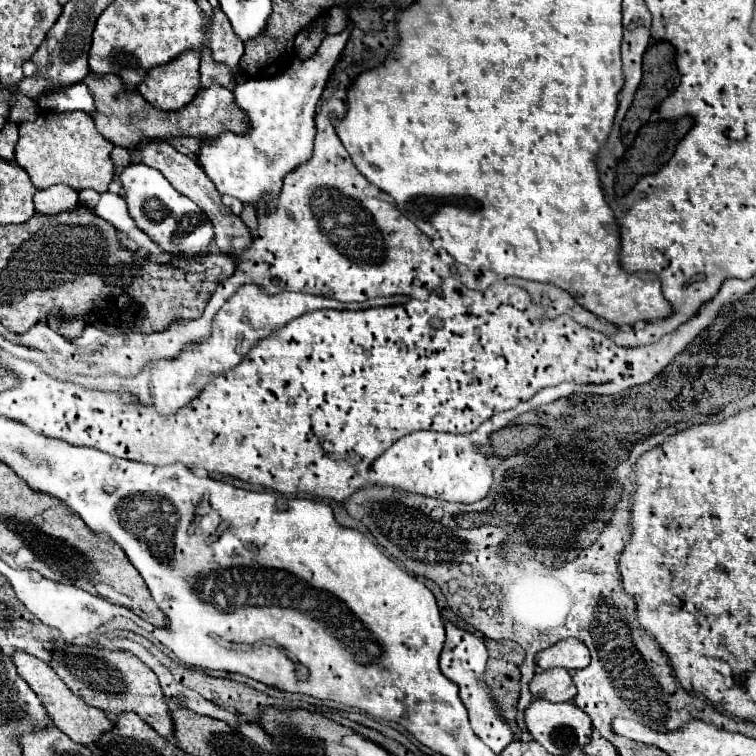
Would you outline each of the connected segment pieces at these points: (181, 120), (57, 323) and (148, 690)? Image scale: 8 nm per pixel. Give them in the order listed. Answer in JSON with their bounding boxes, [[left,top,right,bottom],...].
[[84,75,250,149],[48,317,84,341],[50,643,172,739]]

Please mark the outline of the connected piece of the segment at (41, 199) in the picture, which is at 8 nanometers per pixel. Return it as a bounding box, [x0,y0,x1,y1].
[34,185,78,215]

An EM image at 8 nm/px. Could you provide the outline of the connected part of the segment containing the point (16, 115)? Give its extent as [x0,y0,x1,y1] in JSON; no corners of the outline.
[10,97,38,123]

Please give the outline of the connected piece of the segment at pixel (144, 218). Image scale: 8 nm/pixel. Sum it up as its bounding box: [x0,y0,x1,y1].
[120,165,214,257]

